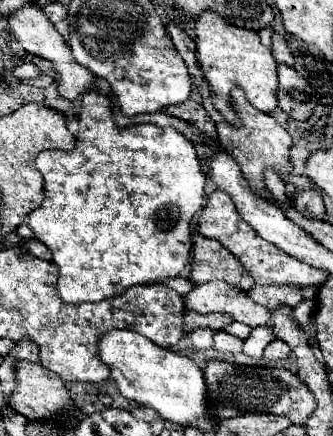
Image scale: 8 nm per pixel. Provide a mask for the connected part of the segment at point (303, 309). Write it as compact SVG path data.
M304 299L302 303L298 303L294 307L294 319L298 321L298 325L302 325L302 327L308 325L308 321L310 321L310 317L314 313L314 305L316 305L314 299Z

